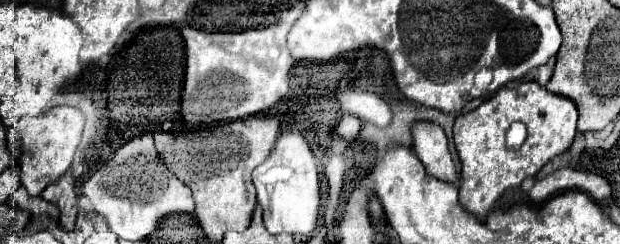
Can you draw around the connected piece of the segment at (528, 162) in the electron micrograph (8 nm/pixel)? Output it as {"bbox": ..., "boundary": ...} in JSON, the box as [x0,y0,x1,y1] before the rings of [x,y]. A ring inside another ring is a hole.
{"bbox":[453,81,577,219],"boundary":[[[525,81],[517,89],[503,87],[475,111],[459,115],[453,125],[453,141],[463,165],[461,203],[465,209],[479,219],[485,219],[505,189],[521,185],[547,161],[567,151],[575,139],[575,129],[577,107],[573,101],[549,93],[535,81]],[[515,121],[525,123],[527,139],[519,149],[509,149],[505,143],[505,133]]]}

